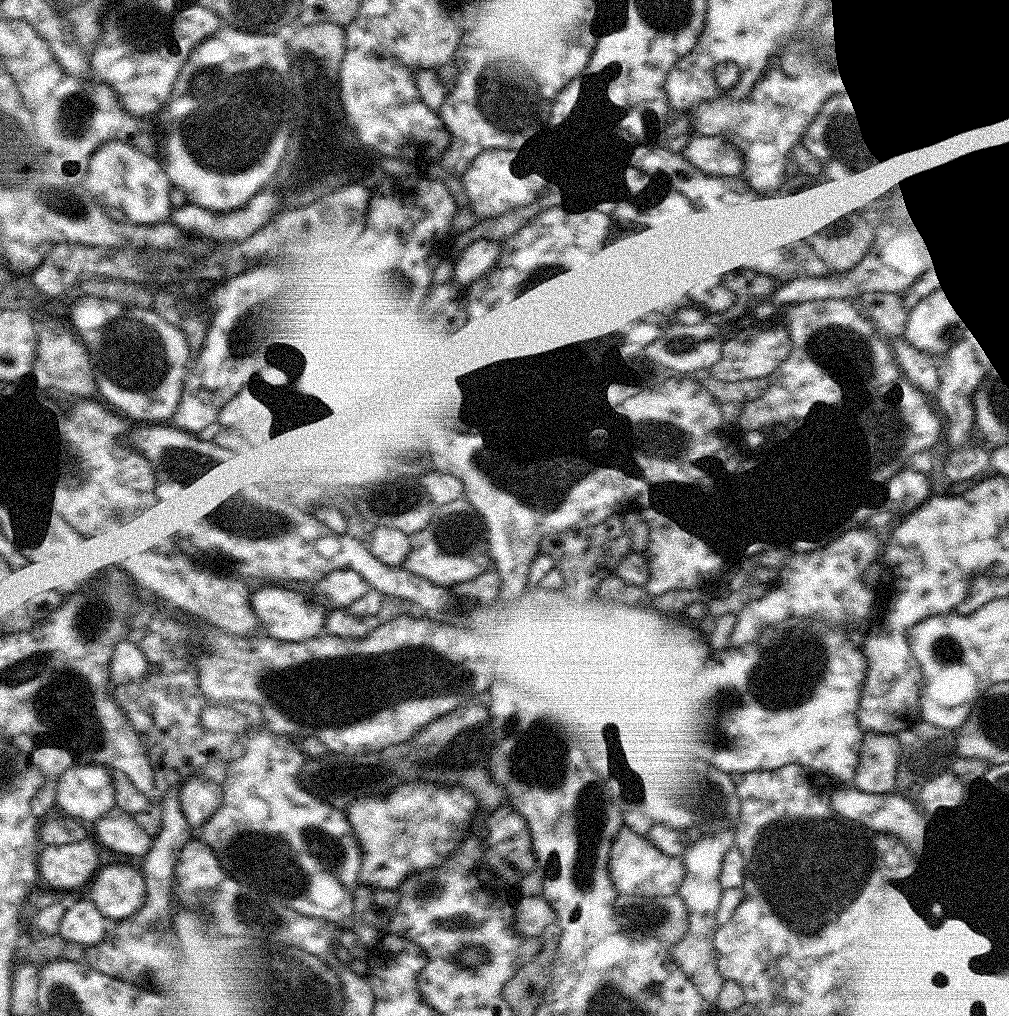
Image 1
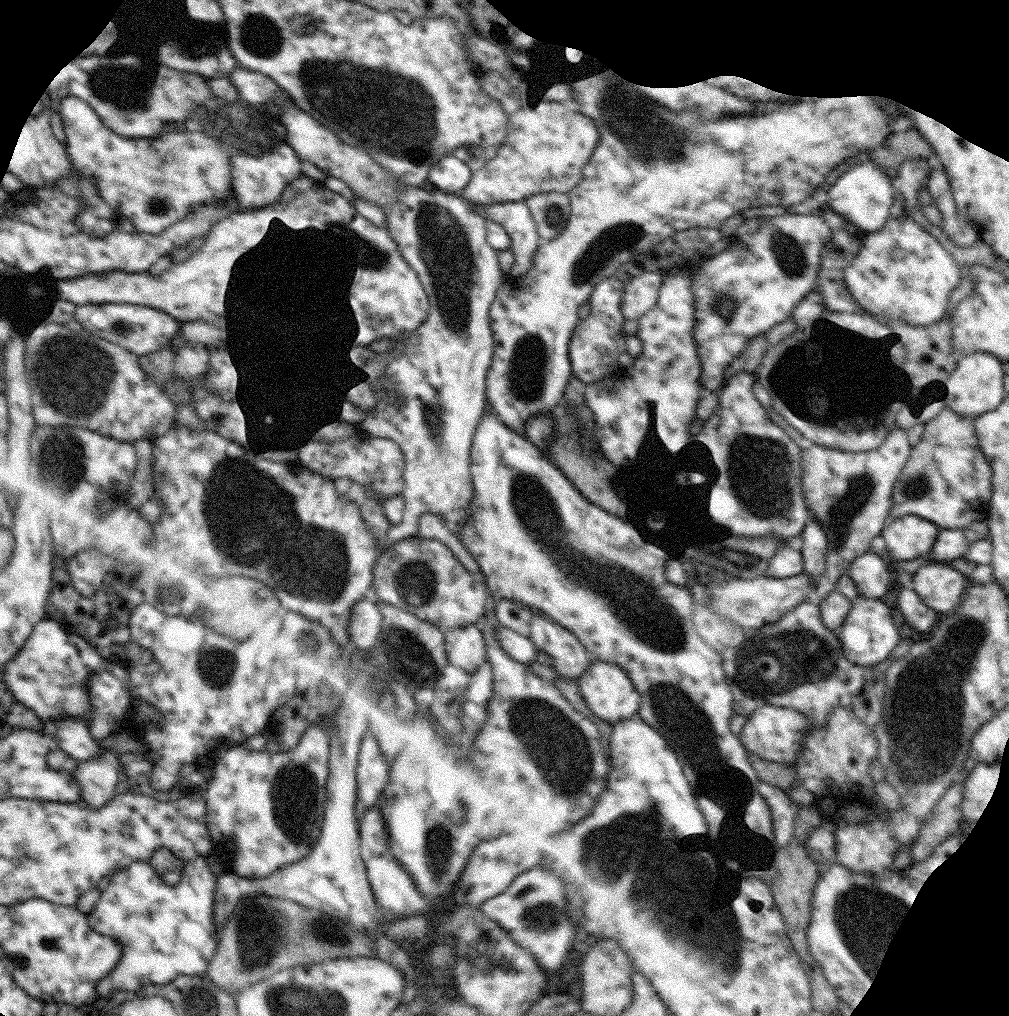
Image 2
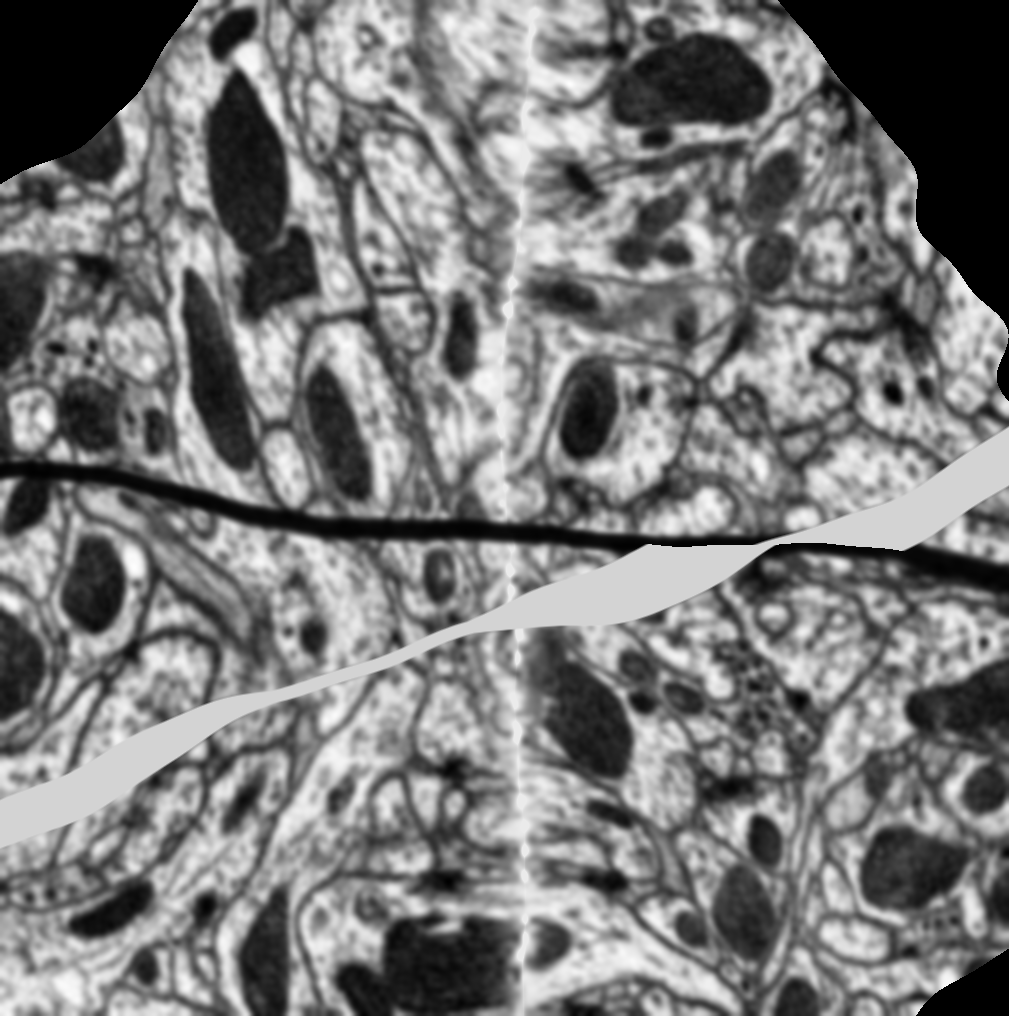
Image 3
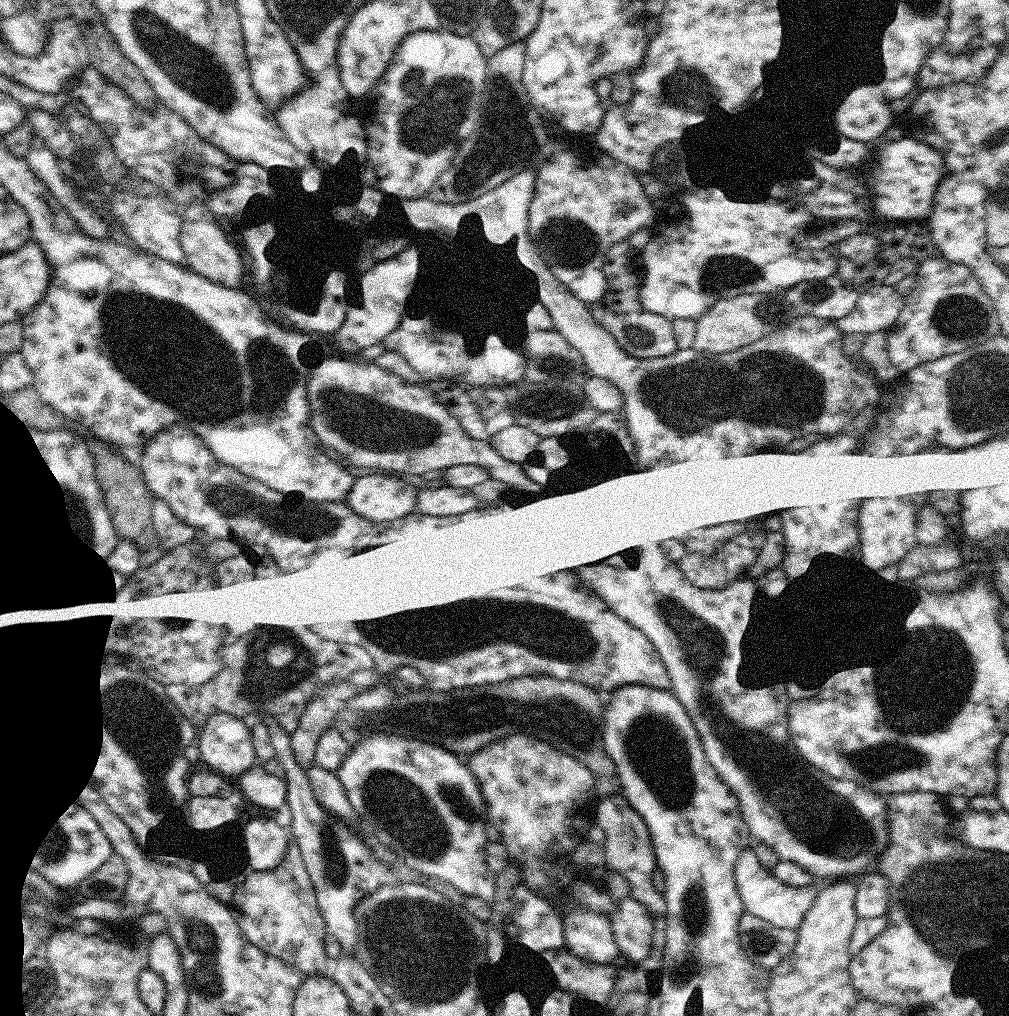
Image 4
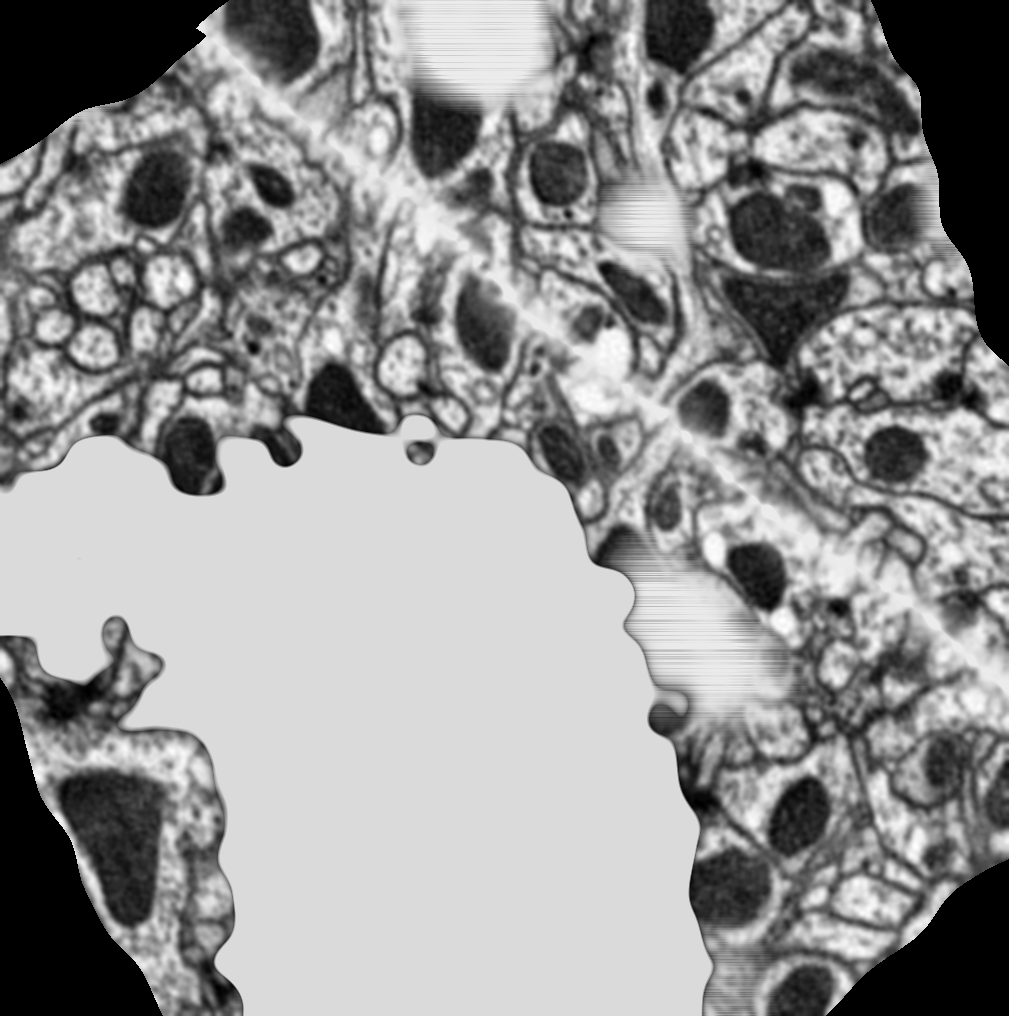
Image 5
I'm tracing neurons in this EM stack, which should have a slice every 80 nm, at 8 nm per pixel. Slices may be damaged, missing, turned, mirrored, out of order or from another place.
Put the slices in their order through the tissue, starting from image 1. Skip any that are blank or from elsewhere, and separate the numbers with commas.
1, 5, 4, 2, 3

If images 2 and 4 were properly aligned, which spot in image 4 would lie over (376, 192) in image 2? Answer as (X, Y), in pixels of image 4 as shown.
(923, 822)

